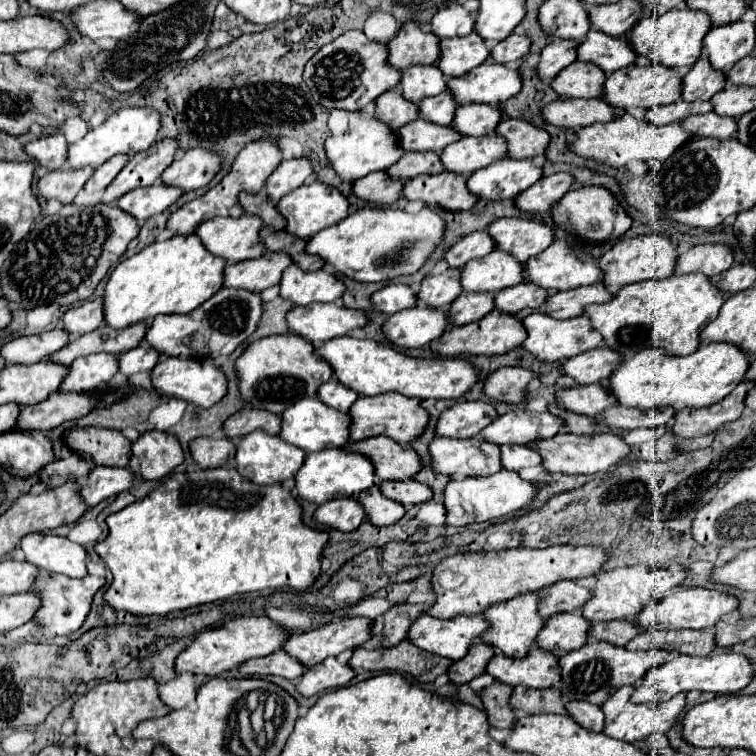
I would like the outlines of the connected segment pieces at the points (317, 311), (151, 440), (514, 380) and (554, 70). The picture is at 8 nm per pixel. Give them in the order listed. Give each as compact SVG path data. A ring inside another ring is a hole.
M316 302L306 306L294 306L286 314L286 322L292 334L302 336L312 346L322 346L330 338L344 336L354 328L362 328L366 324L366 316L358 310L346 310L336 302Z
M144 432L132 444L128 468L142 480L162 480L184 462L184 452L178 440L168 432Z
M498 368L484 382L484 396L488 400L504 404L520 404L524 400L526 386L536 378L530 370L524 368Z
M558 40L558 42L550 42L544 50L542 50L542 58L538 62L536 74L540 80L550 80L554 78L562 68L566 68L568 64L572 64L576 60L576 48L578 42L574 40Z

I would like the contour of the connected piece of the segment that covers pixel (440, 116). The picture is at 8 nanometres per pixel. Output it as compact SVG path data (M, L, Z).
M448 90L438 96L424 98L422 102L418 102L420 118L424 118L428 122L436 122L438 126L448 126L454 118L456 108L458 108L458 104L454 102L454 98Z

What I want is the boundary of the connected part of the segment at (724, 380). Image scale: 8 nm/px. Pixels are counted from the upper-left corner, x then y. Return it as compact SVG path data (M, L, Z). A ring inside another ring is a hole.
M724 342L702 344L688 356L668 356L664 350L644 348L634 356L622 358L610 376L610 390L616 396L616 402L624 408L704 408L728 396L742 382L748 364L750 356Z

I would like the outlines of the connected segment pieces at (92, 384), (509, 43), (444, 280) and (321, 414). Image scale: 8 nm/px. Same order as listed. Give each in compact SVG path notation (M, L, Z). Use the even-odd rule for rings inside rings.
M90 354L84 358L76 358L70 364L68 374L64 376L58 392L82 392L92 394L104 388L112 376L118 372L118 362L114 354Z
M510 34L506 40L498 42L492 52L490 52L490 60L496 64L510 64L514 60L520 60L528 54L530 50L530 38L526 34Z
M448 268L446 272L442 272L434 278L424 278L416 298L418 298L418 302L422 302L430 308L444 310L460 292L462 292L460 270Z
M304 398L300 402L296 402L294 406L290 406L284 414L282 414L282 430L280 430L280 438L288 444L294 444L302 450L308 452L318 452L318 450L326 450L326 448L340 448L342 444L348 442L348 426L350 426L350 416L346 412L338 412L326 404L322 404L318 398Z

